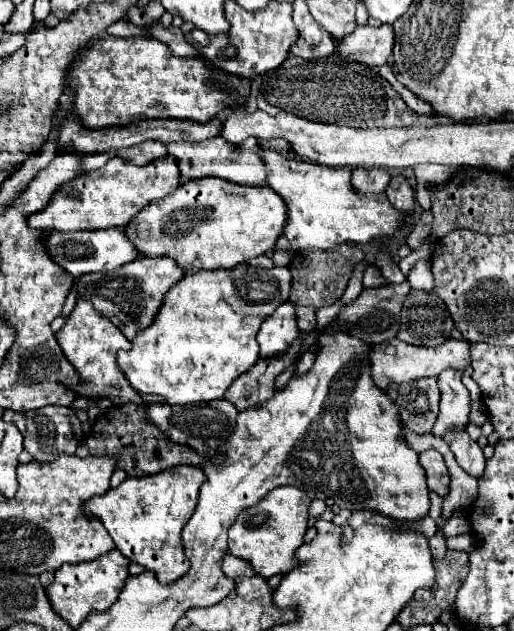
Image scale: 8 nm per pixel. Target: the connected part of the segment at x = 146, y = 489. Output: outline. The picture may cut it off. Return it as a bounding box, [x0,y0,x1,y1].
[84,466,206,584]

